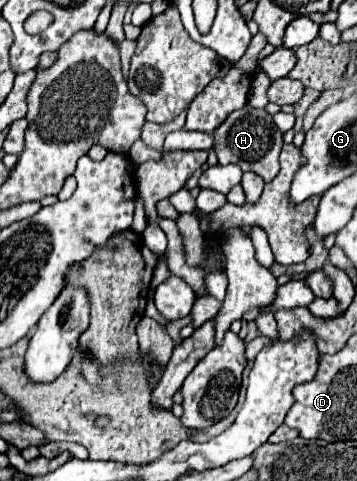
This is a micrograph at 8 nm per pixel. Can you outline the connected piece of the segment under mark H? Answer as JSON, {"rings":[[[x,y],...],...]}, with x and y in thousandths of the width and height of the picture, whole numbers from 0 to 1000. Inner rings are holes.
{"rings":[[[692,216],[686,225],[647,233],[647,241],[597,274],[597,312],[613,328],[613,341],[669,341],[681,358],[703,353],[737,366],[742,378],[759,378],[782,358],[782,316],[793,304],[787,283],[793,279],[770,266],[765,245],[742,229],[720,229]]]}

